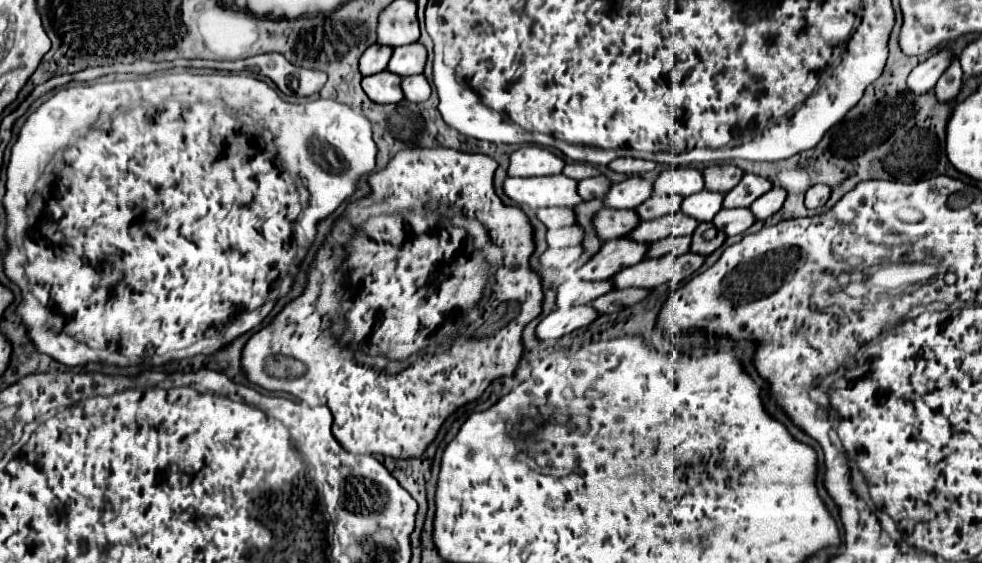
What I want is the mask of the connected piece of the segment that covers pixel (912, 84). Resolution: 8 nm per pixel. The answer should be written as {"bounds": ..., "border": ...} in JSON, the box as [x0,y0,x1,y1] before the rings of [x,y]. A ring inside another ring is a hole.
{"bounds":[907,49,955,95],"border":[[[941,49],[935,55],[931,55],[927,61],[919,63],[907,79],[909,91],[913,91],[915,95],[923,95],[923,93],[931,91],[937,85],[939,77],[947,71],[947,67],[951,65],[953,59],[955,57],[949,49]]]}

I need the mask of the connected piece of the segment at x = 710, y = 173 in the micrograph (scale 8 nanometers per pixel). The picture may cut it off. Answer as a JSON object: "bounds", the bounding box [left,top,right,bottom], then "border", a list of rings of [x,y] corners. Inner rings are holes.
{"bounds":[703,163,745,193],"border":[[[731,163],[709,165],[707,169],[703,169],[705,189],[719,191],[719,193],[729,193],[741,181],[743,175],[745,175],[743,169],[739,169],[737,165],[731,165]]]}

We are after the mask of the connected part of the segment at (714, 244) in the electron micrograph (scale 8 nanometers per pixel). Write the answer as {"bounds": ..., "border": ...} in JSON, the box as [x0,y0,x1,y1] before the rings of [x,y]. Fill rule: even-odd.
{"bounds":[691,227,727,257],"border":[[[715,227],[708,229],[705,231],[701,231],[701,229],[697,229],[695,231],[695,235],[693,235],[693,243],[691,243],[691,251],[693,253],[697,253],[697,255],[703,255],[703,257],[707,257],[707,255],[711,255],[715,249],[719,249],[721,245],[723,245],[723,241],[727,239],[727,235],[723,233],[723,231],[719,231],[717,233],[717,229]]]}

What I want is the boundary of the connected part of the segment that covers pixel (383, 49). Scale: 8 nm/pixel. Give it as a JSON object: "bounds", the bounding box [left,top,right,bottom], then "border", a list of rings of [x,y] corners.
{"bounds":[359,45,393,75],"border":[[[371,45],[359,61],[361,73],[363,75],[375,75],[379,71],[385,71],[387,63],[391,59],[391,53],[393,53],[393,49],[387,45]]]}

